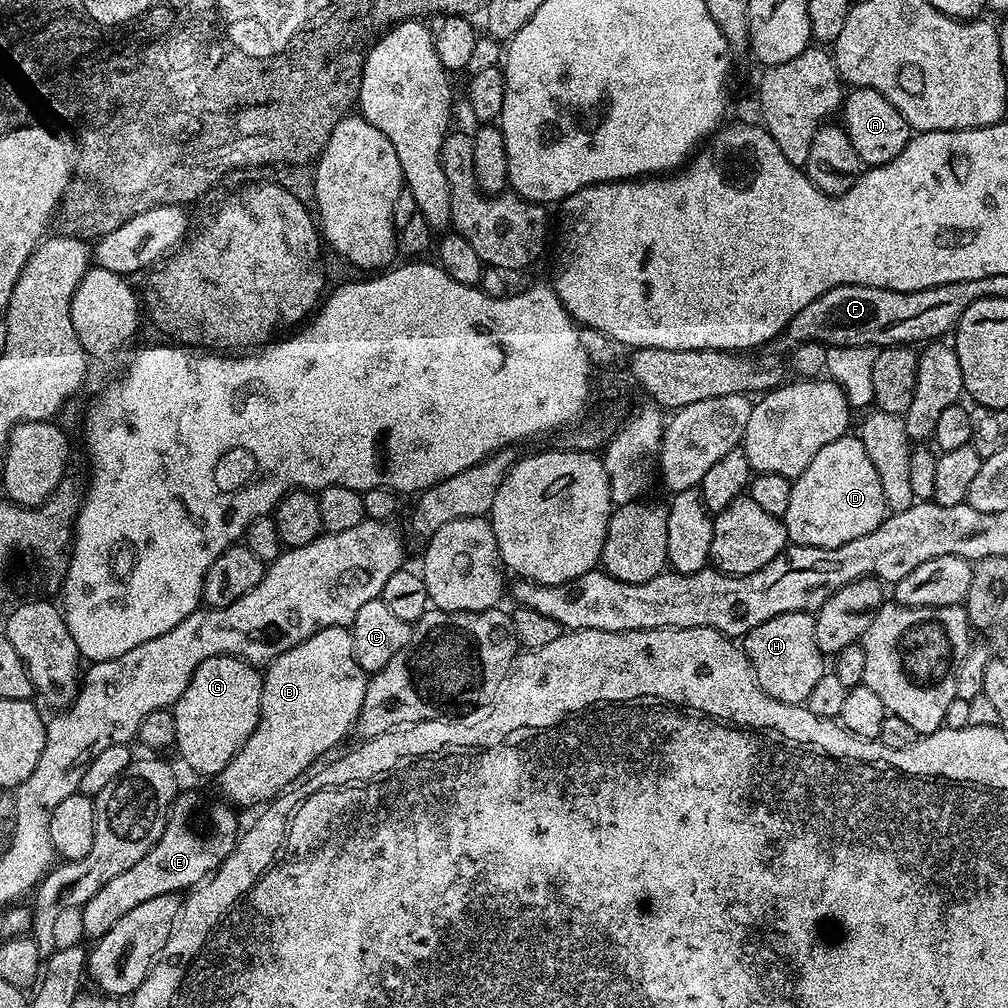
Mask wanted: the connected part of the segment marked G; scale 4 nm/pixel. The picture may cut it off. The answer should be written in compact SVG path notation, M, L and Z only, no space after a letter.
M215 656L202 662L174 705L175 751L180 751L181 758L194 771L212 778L219 777L230 758L242 750L246 738L254 734L261 702L262 676L253 665L238 656Z

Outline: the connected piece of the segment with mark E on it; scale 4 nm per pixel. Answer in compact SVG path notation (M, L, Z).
M185 790L177 795L161 837L145 857L116 878L111 878L79 909L80 924L86 935L99 938L114 926L114 922L118 922L118 918L122 918L122 914L134 910L134 906L150 902L150 898L158 898L158 894L180 894L191 890L211 877L220 863L236 849L242 828L242 824L236 821L237 809L223 799L215 799Z

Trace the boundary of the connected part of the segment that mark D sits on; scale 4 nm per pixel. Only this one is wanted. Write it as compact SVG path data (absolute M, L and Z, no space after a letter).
M849 434L830 442L830 446L822 446L810 458L810 466L792 480L790 506L786 506L782 519L791 543L833 548L870 534L870 530L884 521L885 515L878 470L874 470L874 462L870 462L870 454L866 454L859 435Z

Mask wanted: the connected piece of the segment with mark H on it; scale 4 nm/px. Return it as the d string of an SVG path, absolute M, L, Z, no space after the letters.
M787 612L762 622L743 637L742 647L762 690L778 702L803 705L826 671L826 657L816 637L816 617L810 612Z

